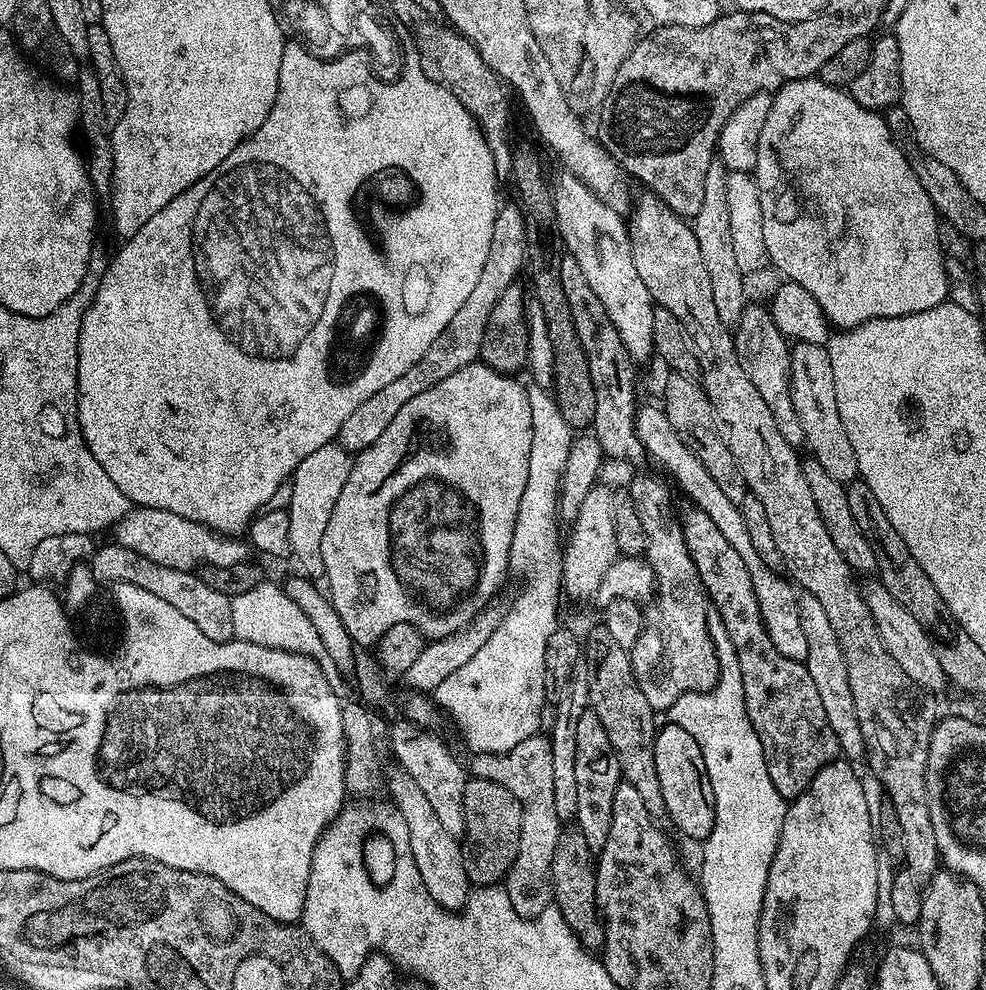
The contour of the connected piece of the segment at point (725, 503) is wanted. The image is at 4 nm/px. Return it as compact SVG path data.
M641 403L637 407L636 433L647 455L653 456L666 471L672 472L673 478L676 479L675 487L680 487L692 499L691 503L703 510L706 518L710 518L710 522L718 526L726 542L730 542L730 546L734 546L734 550L741 556L746 571L750 573L750 583L754 585L754 598L758 600L758 610L762 614L766 634L770 634L770 642L774 642L774 650L778 650L778 654L786 658L803 662L806 658L806 634L802 631L802 618L798 618L800 596L787 575L770 570L770 566L766 566L766 562L758 558L758 550L754 550L754 542L750 542L750 534L746 531L746 521L742 519L740 505L726 498L722 486L714 482L710 470L706 470L706 466L696 457L692 447L673 426L670 426L670 418L659 403Z

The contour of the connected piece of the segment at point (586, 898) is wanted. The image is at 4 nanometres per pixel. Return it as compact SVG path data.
M578 830L561 831L558 846L554 846L552 863L552 898L554 907L566 918L568 928L580 939L580 945L589 950L604 947L604 921L596 906L596 869L594 854L586 846L586 838Z

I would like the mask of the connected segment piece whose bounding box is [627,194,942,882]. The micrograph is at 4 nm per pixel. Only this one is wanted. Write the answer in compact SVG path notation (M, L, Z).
M655 194L641 198L640 202L631 209L627 221L628 237L632 240L632 257L638 275L650 290L653 301L659 307L670 310L678 322L686 330L690 342L694 346L694 354L700 363L699 383L702 385L706 398L712 407L716 426L720 436L726 442L730 454L734 454L734 462L738 470L742 470L744 485L749 493L762 502L766 510L766 518L770 521L770 534L774 534L774 546L778 546L778 554L782 554L787 575L807 595L818 598L822 611L827 615L830 626L834 629L834 638L838 638L838 646L842 646L842 654L846 658L846 674L850 678L850 694L854 694L854 714L858 714L858 726L862 726L864 751L866 753L867 771L878 778L884 788L886 799L894 802L894 811L898 813L898 822L902 829L902 864L909 874L920 882L927 882L941 867L938 838L934 838L934 822L930 822L930 806L926 794L926 762L930 750L930 738L938 723L936 704L931 695L923 692L910 678L894 658L890 658L890 650L882 642L882 634L878 634L878 626L874 626L874 614L870 614L870 606L866 606L864 593L856 588L857 577L854 571L843 560L842 554L834 546L833 539L826 532L818 507L810 494L809 483L803 474L803 463L797 449L782 438L782 430L778 430L778 422L774 422L774 414L766 406L766 402L758 395L758 390L746 378L746 370L738 362L736 341L729 327L718 318L718 310L714 307L714 293L710 291L710 277L706 274L706 265L702 262L702 249L698 247L695 227L685 217L676 215L675 211L665 201Z

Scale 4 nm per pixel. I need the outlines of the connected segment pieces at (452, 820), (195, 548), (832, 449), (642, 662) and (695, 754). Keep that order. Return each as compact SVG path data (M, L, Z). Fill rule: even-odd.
M400 718L396 725L390 728L390 744L392 740L392 752L396 755L395 760L399 767L402 767L410 774L410 778L414 778L414 782L418 782L418 787L422 789L422 794L426 794L430 807L434 809L434 814L438 814L438 822L442 822L442 827L451 836L457 838L463 837L464 834L464 785L466 783L466 768L456 761L454 753L450 752L446 745L439 740L427 727L419 724L413 724L407 718Z
M133 507L115 525L115 532L115 543L126 546L126 550L134 550L134 554L142 554L142 558L150 558L150 562L158 562L158 566L166 566L170 570L191 572L206 564L229 568L249 559L250 548L243 539L240 541L235 535L214 532L205 524L182 518L182 514L170 514L170 510Z
M797 343L791 353L792 365L788 377L807 451L812 451L811 459L816 460L835 482L847 486L857 479L858 457L854 454L854 446L850 446L850 438L838 414L838 398L834 398L834 369L830 366L827 347L823 344Z
M636 476L632 480L632 485L627 485L626 488L628 495L632 497L632 505L638 514L638 522L642 522L642 530L648 535L644 556L648 565L652 567L652 573L656 576L654 589L656 597L647 605L649 608L646 608L644 629L638 642L630 650L634 678L642 694L646 694L646 702L650 702L654 710L667 710L674 702L678 702L678 698L682 698L682 694L687 692L708 692L716 685L720 677L716 646L708 633L710 612L706 605L706 593L704 587L698 582L693 583L693 588L688 585L688 572L689 576L695 573L696 567L684 545L683 527L677 521L675 524L668 517L668 511L672 508L673 492L673 489L669 488L656 476Z
M665 723L663 727L656 733L656 741L654 742L654 767L658 770L658 786L662 786L662 802L664 803L664 811L667 819L672 819L672 824L684 836L689 836L692 840L703 842L708 839L710 830L714 830L714 818L716 817L716 807L714 806L714 790L710 786L710 774L706 770L706 762L702 758L702 750L698 746L698 742L694 738L694 734L689 734L688 731L682 730L682 726L677 724Z

